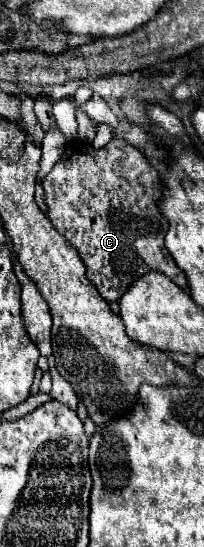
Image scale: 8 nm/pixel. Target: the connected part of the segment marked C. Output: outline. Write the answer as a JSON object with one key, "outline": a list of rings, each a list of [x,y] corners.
{"outline":[[[112,138],[110,144],[100,150],[94,150],[90,142],[82,140],[66,144],[62,158],[54,164],[52,172],[46,174],[44,180],[44,202],[48,208],[48,220],[80,252],[80,258],[86,264],[88,280],[108,302],[116,302],[134,280],[148,272],[162,272],[178,286],[188,286],[184,272],[176,266],[176,262],[164,248],[164,230],[168,230],[168,224],[156,208],[156,200],[160,198],[162,192],[156,168],[144,158],[144,154],[140,154],[140,150],[116,138]]]}

